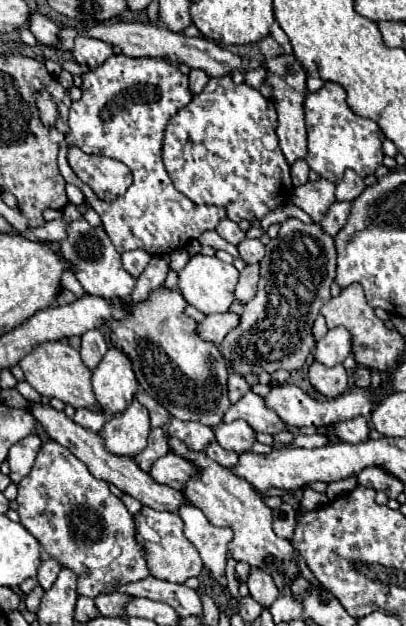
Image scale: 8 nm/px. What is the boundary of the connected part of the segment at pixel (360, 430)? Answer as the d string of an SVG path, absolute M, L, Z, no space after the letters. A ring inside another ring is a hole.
M359 416L355 420L347 420L347 422L335 422L331 426L323 426L323 428L317 428L317 434L327 434L327 432L333 432L335 436L339 436L341 440L345 442L351 442L351 444L357 444L357 442L363 442L369 438L369 422Z

